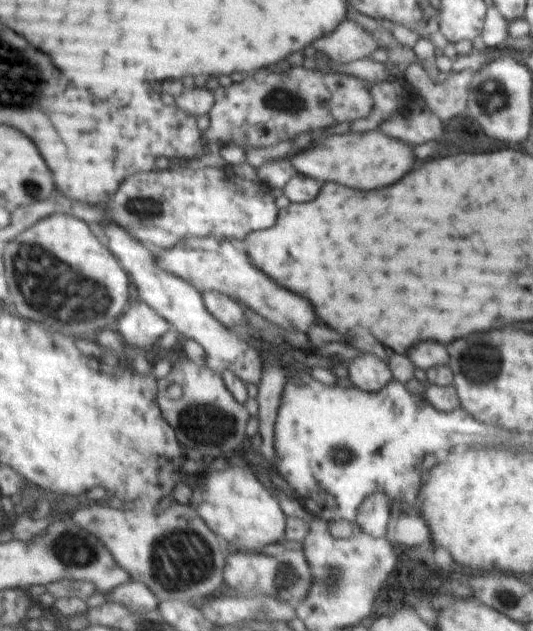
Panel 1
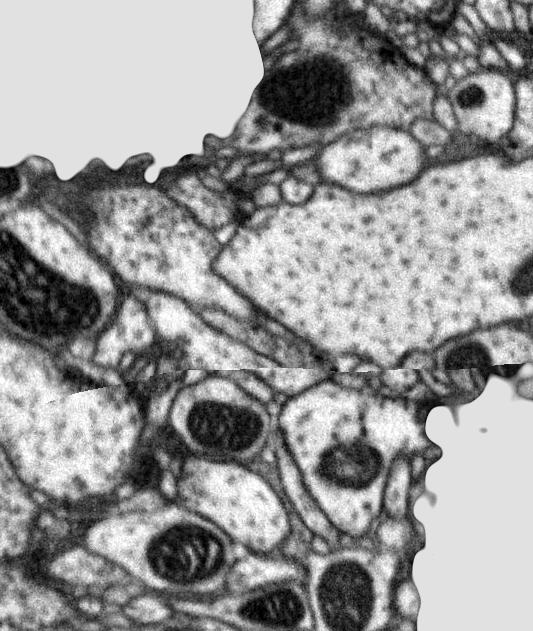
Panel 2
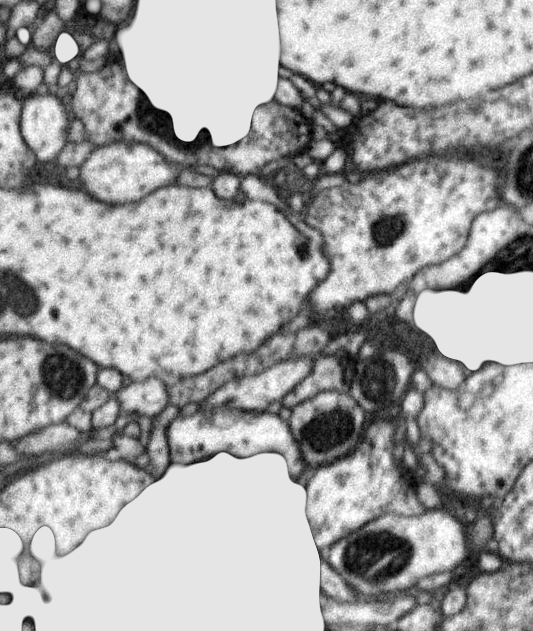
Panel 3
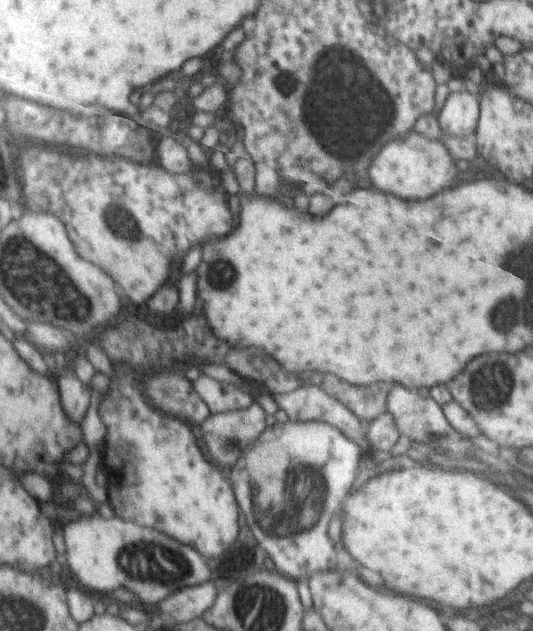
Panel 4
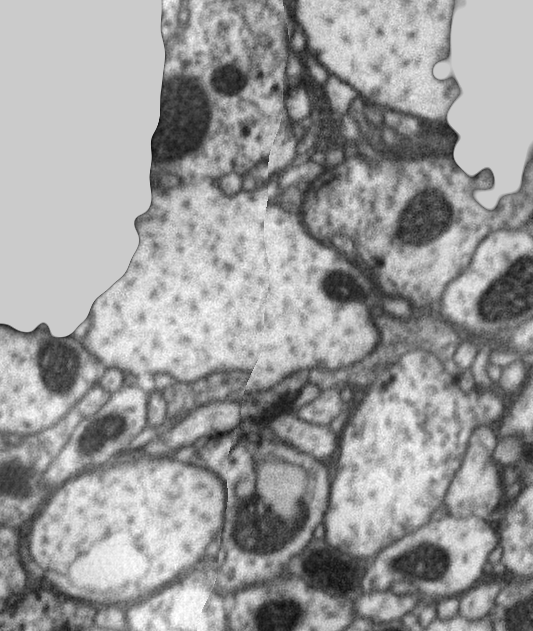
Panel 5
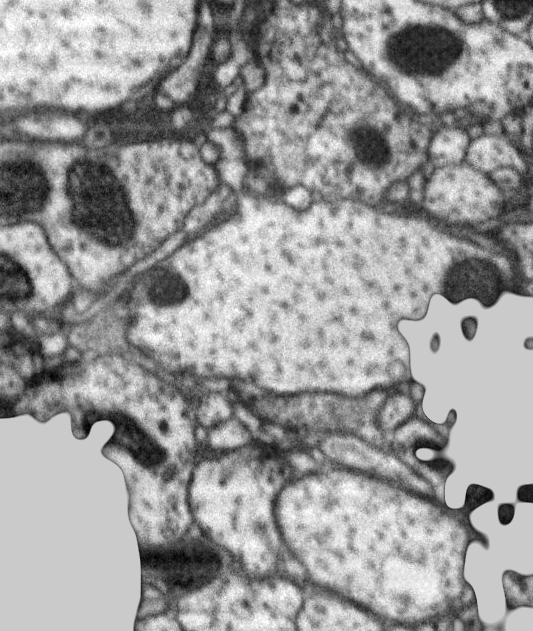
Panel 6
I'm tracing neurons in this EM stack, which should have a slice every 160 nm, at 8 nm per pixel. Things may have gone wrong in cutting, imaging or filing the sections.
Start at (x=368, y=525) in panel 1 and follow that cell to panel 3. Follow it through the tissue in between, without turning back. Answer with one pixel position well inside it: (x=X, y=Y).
(x=158, y=465)

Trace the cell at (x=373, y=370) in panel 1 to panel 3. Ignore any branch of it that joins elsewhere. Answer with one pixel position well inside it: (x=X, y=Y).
(x=146, y=398)

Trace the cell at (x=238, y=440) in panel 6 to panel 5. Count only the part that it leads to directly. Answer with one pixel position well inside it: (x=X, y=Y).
(x=317, y=441)

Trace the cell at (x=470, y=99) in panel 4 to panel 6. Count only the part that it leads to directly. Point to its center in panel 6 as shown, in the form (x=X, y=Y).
(x=448, y=147)

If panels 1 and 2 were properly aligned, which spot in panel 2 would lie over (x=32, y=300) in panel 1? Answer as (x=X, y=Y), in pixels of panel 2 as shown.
(x=22, y=303)

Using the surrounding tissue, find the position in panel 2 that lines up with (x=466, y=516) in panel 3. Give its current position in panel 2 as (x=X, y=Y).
(x=76, y=516)

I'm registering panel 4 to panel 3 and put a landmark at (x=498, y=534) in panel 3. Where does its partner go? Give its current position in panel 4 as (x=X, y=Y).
(x=43, y=538)

